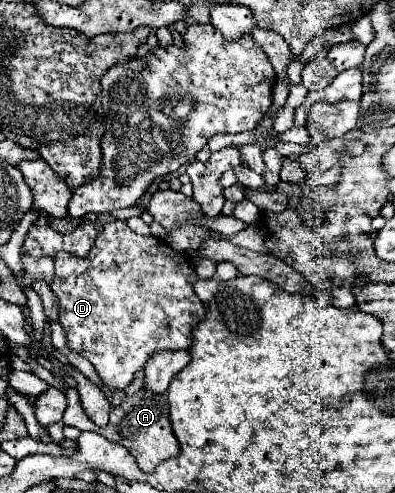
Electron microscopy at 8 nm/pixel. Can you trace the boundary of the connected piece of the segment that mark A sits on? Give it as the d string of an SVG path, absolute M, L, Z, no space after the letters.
M141 389L135 397L127 399L121 407L115 407L111 411L111 419L105 427L97 427L95 433L101 433L103 437L107 437L109 441L117 439L119 445L127 447L129 453L135 457L139 469L143 473L151 473L155 471L155 467L165 461L171 459L175 455L179 455L179 441L173 435L171 423L169 423L169 403L167 397L157 397L147 393L145 389Z

